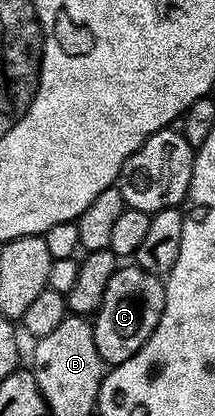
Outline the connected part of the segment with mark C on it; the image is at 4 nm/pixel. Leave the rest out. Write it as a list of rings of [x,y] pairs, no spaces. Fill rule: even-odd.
[[[135,262],[117,267],[114,278],[106,286],[106,294],[102,294],[100,309],[92,320],[94,346],[98,346],[98,354],[105,365],[115,366],[126,362],[154,334],[164,309],[164,285],[161,277],[142,270]]]

